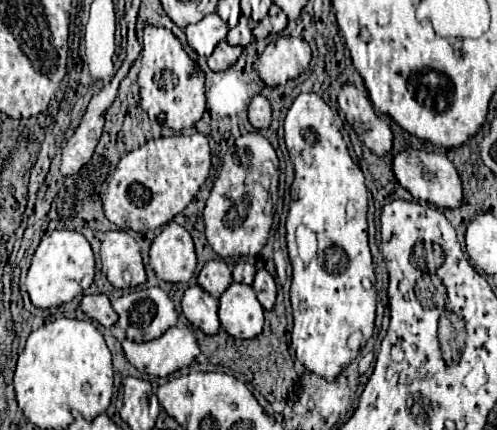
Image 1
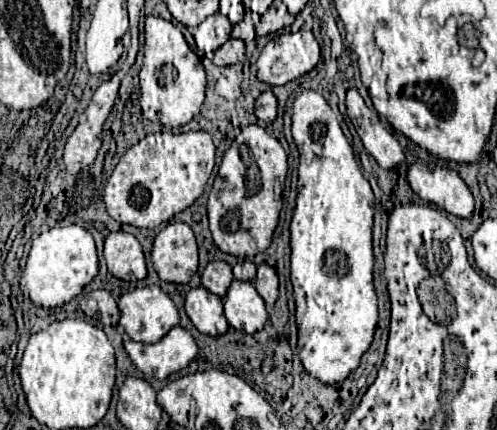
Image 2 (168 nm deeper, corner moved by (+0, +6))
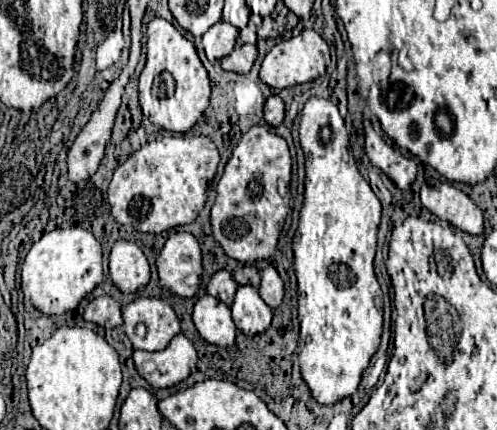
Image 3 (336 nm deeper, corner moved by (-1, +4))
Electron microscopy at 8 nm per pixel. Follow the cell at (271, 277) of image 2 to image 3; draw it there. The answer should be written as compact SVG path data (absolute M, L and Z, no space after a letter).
M271 265L261 271L259 295L261 295L261 299L263 299L271 309L275 309L275 307L281 303L281 299L283 299L283 281L281 281L277 269L271 267Z

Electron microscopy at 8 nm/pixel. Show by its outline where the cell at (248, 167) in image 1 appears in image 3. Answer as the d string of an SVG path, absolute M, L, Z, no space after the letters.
M261 125L251 127L241 137L217 183L217 199L211 209L215 241L229 257L253 263L273 255L279 241L279 225L287 215L287 201L279 195L277 183L283 180L289 184L291 166L289 147L283 137Z

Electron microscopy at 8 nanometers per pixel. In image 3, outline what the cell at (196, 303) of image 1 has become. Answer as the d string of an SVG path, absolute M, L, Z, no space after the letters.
M203 295L193 305L193 323L199 335L213 345L229 347L235 343L235 325L225 303L211 295Z

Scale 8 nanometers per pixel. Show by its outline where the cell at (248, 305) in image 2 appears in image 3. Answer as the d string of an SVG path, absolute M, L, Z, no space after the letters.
M251 285L237 287L231 313L235 327L249 337L263 333L271 325L271 315L273 315L267 303L263 303L259 291Z

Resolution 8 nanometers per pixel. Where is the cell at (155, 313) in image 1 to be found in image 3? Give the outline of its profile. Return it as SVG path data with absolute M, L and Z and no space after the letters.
M137 297L123 307L123 331L141 351L161 351L181 331L171 305L159 297Z

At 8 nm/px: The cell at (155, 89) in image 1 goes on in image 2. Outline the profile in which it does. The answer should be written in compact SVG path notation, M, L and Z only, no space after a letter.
M162 17L146 19L144 65L140 71L140 107L146 119L168 127L182 127L194 119L204 103L206 73L198 55L186 43L182 31Z

